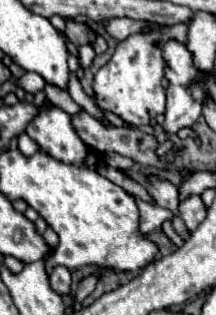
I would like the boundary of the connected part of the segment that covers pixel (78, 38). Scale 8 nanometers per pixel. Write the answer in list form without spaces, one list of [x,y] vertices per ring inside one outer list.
[[[67,20],[67,28],[65,28],[65,36],[75,44],[75,46],[83,46],[83,44],[91,44],[95,40],[95,32],[81,22],[75,20]]]

